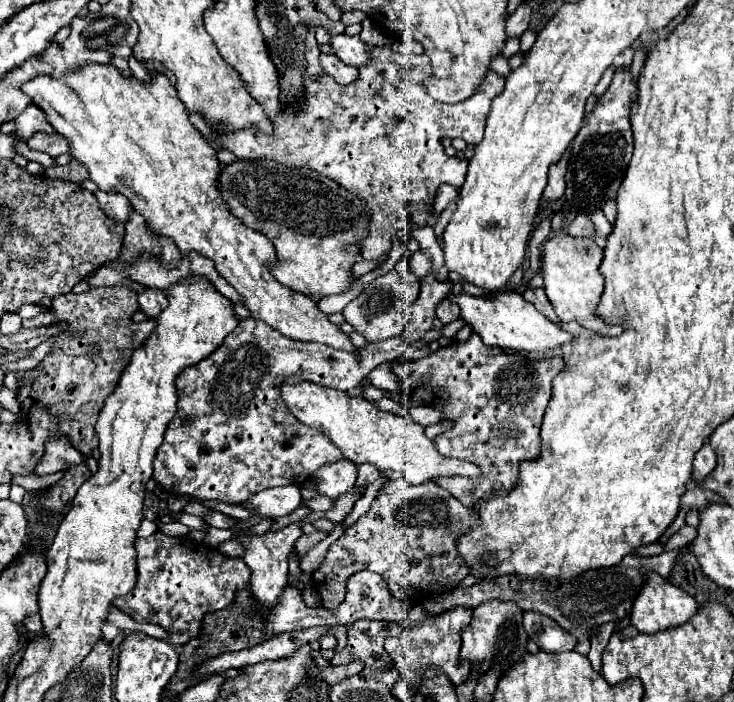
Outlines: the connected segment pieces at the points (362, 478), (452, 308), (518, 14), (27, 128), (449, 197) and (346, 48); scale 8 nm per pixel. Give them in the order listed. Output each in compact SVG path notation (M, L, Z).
M360 464L360 466L358 466L356 484L360 484L360 486L366 488L366 486L372 484L376 478L380 478L380 472L378 472L376 466L372 466L372 464Z
M444 298L436 310L436 318L442 322L442 324L450 324L454 320L460 318L460 308L456 304L452 304L448 298Z
M522 2L514 14L510 14L508 18L508 36L522 36L524 30L530 26L530 16L532 16L532 10L528 6L528 2Z
M34 104L28 106L28 108L14 120L14 124L16 124L16 136L18 136L20 140L24 140L24 142L26 142L30 136L34 136L36 132L46 132L46 134L52 134L52 132L54 132L54 128L48 124L44 112L42 112L40 108L36 108Z
M442 184L442 186L438 188L438 192L436 192L436 202L434 202L434 210L432 210L432 212L440 214L456 196L458 196L458 190L456 190L456 188L452 188L452 186L448 186L448 184Z
M340 34L340 36L332 36L330 38L330 46L334 50L334 54L350 66L364 66L370 62L370 54L366 52L366 44L358 38L358 36L348 36L348 34Z

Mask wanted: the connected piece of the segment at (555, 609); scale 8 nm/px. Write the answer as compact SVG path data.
M670 550L670 552L662 552L658 556L652 558L638 558L638 556L624 556L624 560L616 566L610 568L598 568L598 570L588 570L584 574L580 574L576 580L570 582L552 582L552 580L516 580L516 576L500 576L500 580L482 580L476 582L472 586L460 586L454 588L448 594L442 596L432 596L428 598L422 606L424 612L432 614L440 614L446 610L452 610L456 606L464 606L464 608L476 608L482 602L500 598L500 600L512 600L516 602L522 610L536 610L540 614L550 616L552 620L556 620L566 632L570 632L578 644L576 644L576 652L580 654L588 654L590 650L590 642L588 642L588 632L594 626L612 622L612 620L622 620L630 614L632 610L632 602L638 596L644 578L648 572L658 572L660 576L668 578L670 570L676 562L678 550Z

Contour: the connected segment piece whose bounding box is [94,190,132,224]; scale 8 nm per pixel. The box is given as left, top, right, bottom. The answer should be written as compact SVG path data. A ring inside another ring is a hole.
M96 190L94 196L98 198L98 204L100 204L100 208L104 210L106 216L110 216L116 222L122 222L122 224L128 220L128 214L130 214L132 206L128 204L126 196L104 192L104 190Z

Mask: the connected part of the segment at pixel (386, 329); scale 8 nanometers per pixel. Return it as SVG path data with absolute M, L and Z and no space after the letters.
M390 270L384 276L378 276L374 282L370 282L360 296L356 296L352 302L348 302L342 310L344 320L356 330L360 332L368 342L380 342L386 338L392 338L396 334L402 332L402 328L408 322L408 310L410 306L416 302L420 294L420 280L416 276L412 276L412 286L408 286L396 270Z

